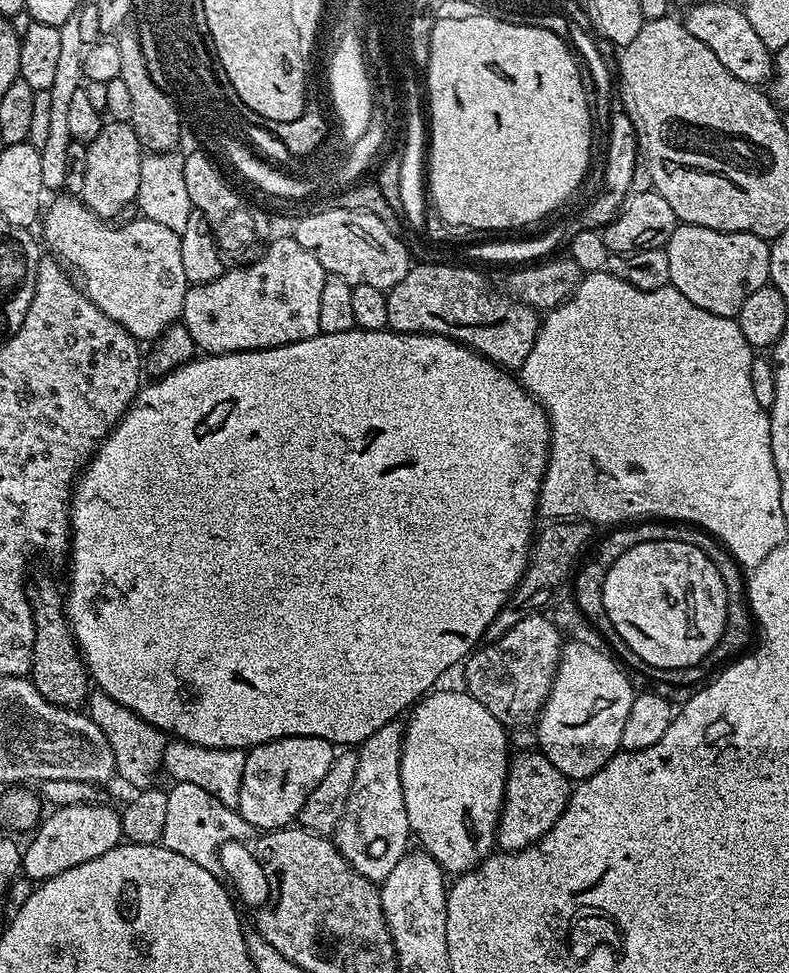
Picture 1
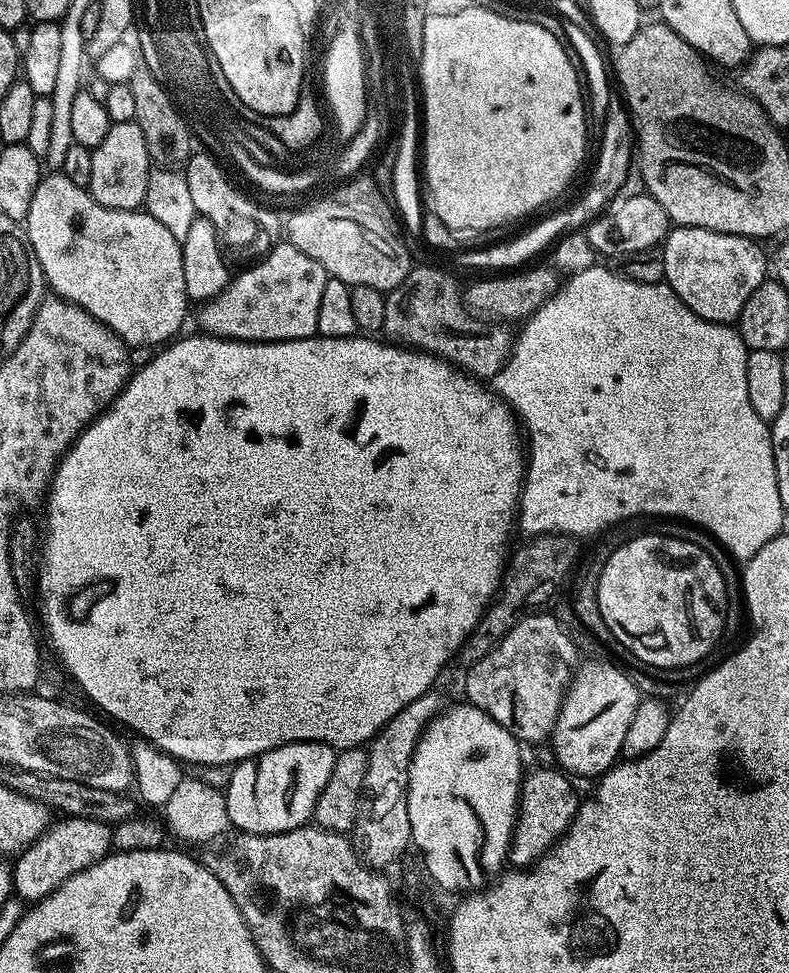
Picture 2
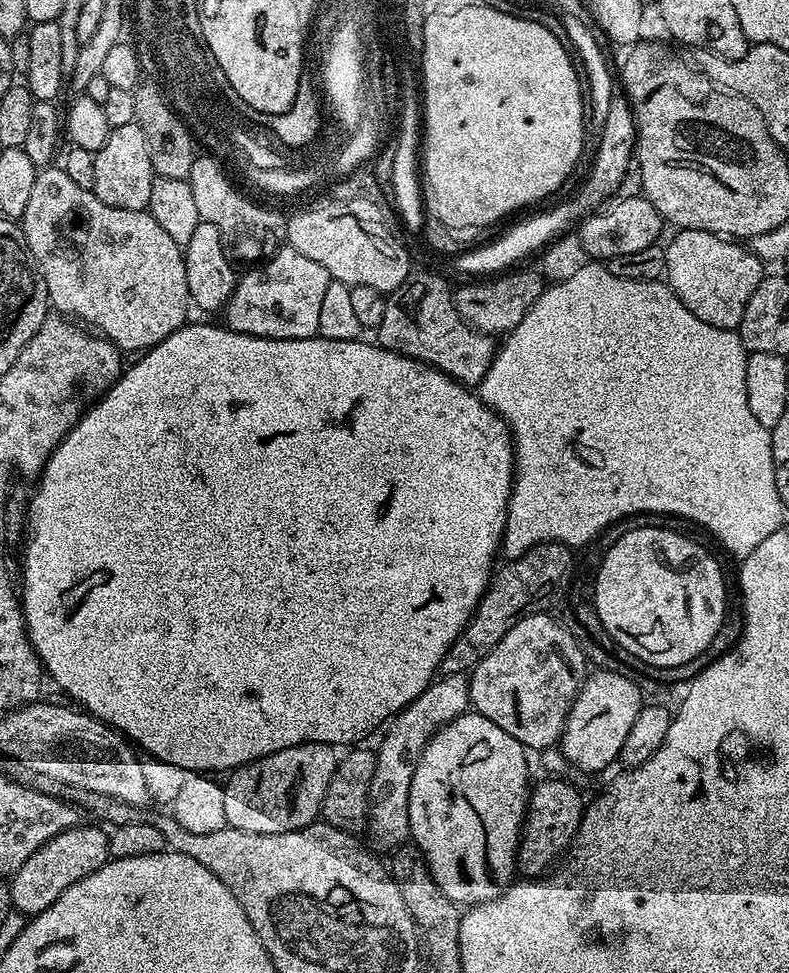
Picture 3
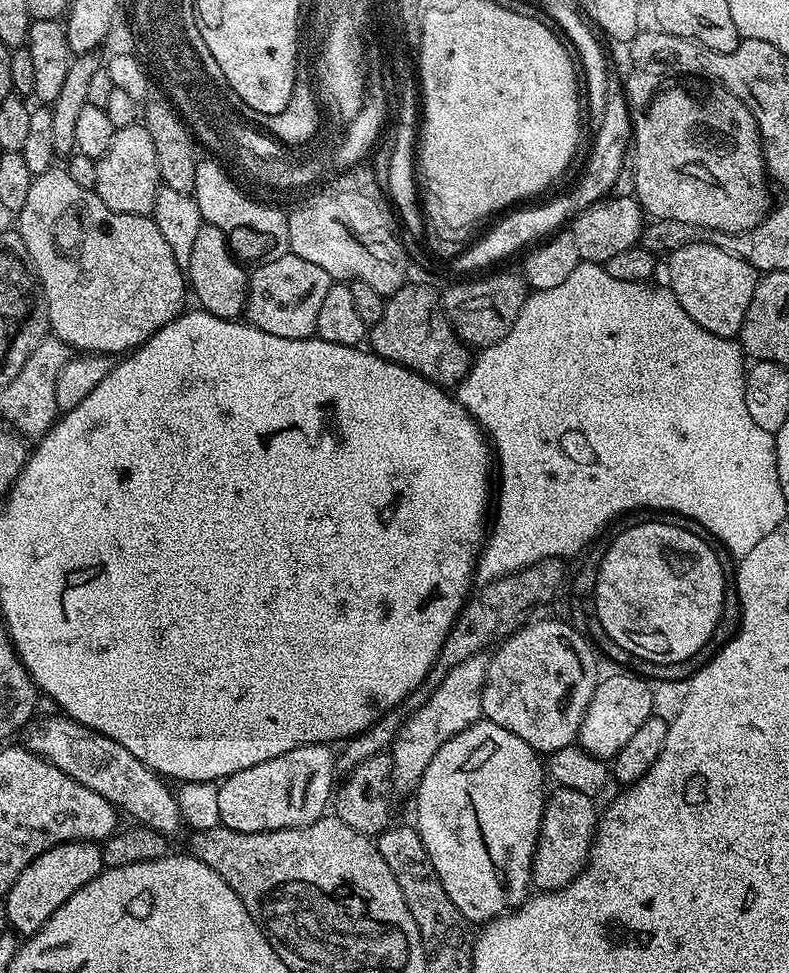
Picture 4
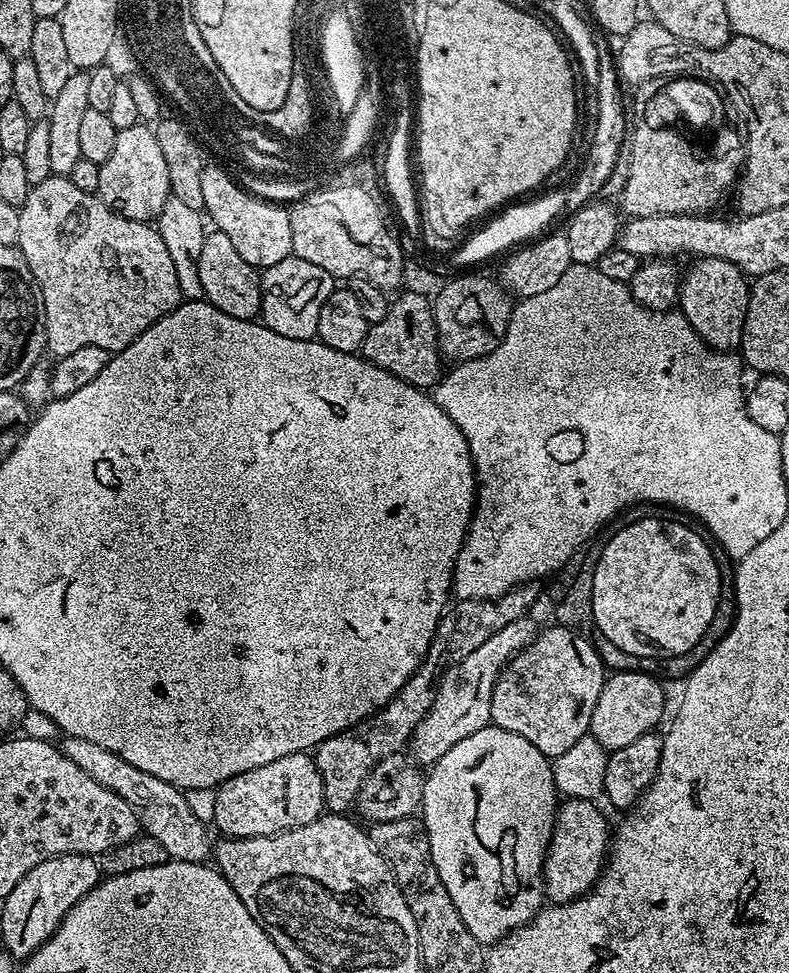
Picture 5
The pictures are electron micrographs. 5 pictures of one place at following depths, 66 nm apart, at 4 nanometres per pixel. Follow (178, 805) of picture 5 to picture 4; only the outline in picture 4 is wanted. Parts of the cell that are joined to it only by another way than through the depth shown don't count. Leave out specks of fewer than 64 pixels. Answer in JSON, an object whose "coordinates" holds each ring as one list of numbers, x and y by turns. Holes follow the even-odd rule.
{"coordinates":[[63,714,55,715,49,720,37,719,36,728,27,729,26,747,29,751,36,752,43,760,49,760,54,766,58,766,58,770,82,782,82,786,90,786,90,790,102,794,102,798,116,805,121,813,129,812,136,819,133,821,137,825,158,830,169,838,175,837,175,832,182,828,176,792,168,789,169,785,145,764,138,762,138,758,134,758,134,754,130,754,126,746,118,746,118,742]]}

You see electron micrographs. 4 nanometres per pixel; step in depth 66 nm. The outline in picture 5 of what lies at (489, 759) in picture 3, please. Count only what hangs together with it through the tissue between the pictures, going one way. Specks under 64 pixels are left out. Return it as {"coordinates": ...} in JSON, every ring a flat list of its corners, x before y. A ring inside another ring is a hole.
{"coordinates":[[489,726,462,738,458,746,450,746,442,758,427,769,424,780,422,819,430,838,430,854,450,894,450,902,462,914,466,930,482,946,499,944,545,907,544,870,552,831,556,825,558,793,552,773,552,760,530,746,526,738]]}

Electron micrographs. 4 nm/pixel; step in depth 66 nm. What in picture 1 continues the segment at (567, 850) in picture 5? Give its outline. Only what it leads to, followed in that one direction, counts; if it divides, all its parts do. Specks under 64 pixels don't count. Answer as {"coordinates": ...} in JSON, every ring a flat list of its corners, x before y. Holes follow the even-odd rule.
{"coordinates":[[539,750,513,755,508,762,504,783,504,805,500,807,500,823,496,844,505,852,520,852,537,844,558,822,568,806,570,781,557,770]]}

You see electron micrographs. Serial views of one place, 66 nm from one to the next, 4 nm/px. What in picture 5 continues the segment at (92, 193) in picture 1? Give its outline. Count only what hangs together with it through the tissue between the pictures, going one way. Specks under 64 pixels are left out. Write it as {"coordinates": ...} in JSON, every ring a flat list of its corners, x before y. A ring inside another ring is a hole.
{"coordinates":[[141,122,134,126,126,126,126,130,117,132,114,138,114,151,110,153,110,158,106,158,106,162,100,165,98,190,95,195,99,196,100,201,110,210,131,220,152,222,162,214,162,206,166,206,166,202,172,195,170,173,166,167,162,150,158,147,156,133,147,123]]}

